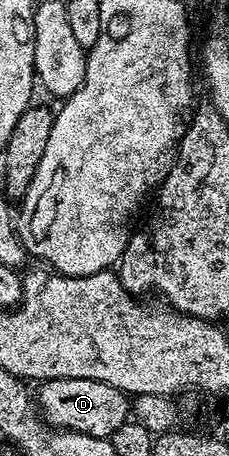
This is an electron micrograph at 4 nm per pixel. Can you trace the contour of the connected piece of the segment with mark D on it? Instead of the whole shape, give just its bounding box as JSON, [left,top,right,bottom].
[37,378,129,438]

